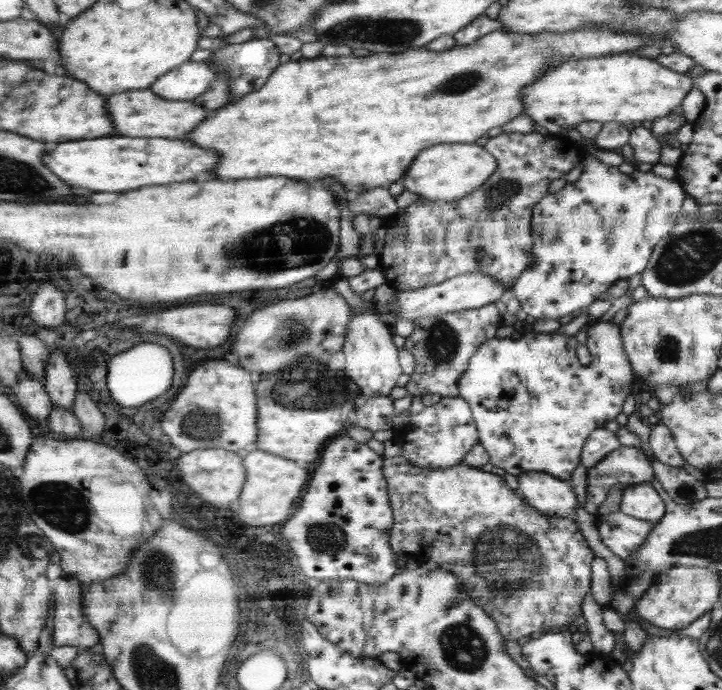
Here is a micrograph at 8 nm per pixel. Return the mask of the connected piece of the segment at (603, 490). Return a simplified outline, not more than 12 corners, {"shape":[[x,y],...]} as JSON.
{"shape":[[621,446],[586,470],[584,508],[595,514],[617,485],[654,477],[642,447]]}

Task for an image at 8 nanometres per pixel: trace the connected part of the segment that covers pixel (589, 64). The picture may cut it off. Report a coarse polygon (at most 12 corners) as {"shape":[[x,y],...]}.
{"shape":[[638,55],[570,58],[526,88],[549,134],[679,110],[693,77]]}

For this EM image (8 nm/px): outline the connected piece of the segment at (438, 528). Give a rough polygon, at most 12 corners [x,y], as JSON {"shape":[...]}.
{"shape":[[383,457],[394,548],[520,642],[582,616],[574,517],[464,462]]}

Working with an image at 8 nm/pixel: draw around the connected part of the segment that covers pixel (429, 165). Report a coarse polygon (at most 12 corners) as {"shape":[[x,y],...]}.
{"shape":[[474,142],[426,149],[404,190],[461,199],[482,187],[497,158]]}

